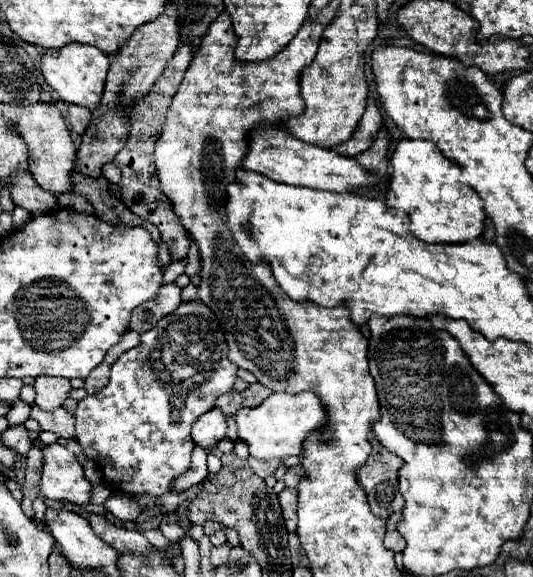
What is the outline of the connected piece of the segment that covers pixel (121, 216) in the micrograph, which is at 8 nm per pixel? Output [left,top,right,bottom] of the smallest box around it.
[73,172,161,244]

